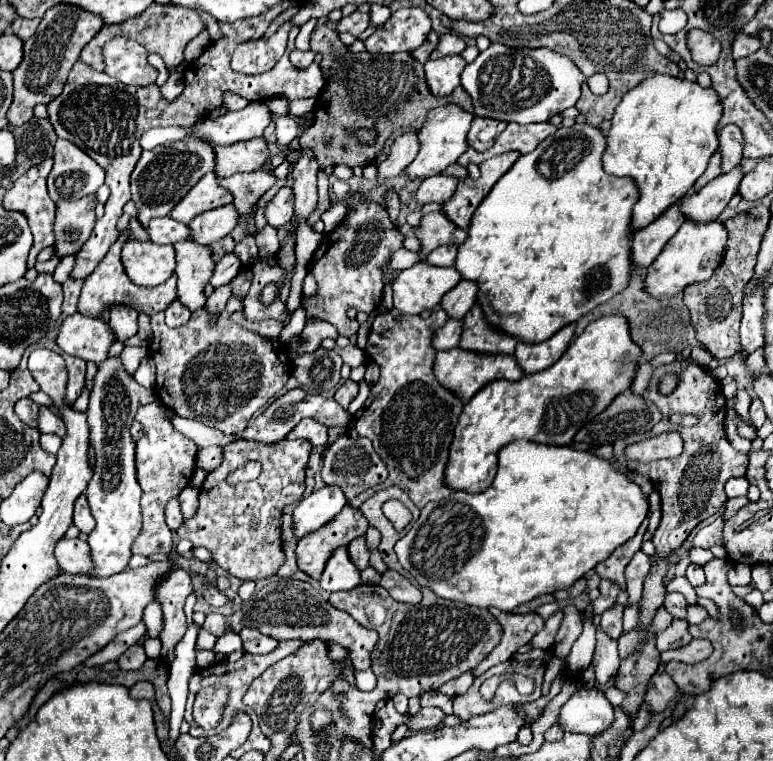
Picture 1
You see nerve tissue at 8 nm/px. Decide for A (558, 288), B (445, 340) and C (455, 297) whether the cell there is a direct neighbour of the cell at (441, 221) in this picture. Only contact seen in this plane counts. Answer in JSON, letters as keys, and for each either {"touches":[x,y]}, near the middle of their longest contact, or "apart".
{"A":{"touches":[465,239]},"B":"apart","C":"apart"}

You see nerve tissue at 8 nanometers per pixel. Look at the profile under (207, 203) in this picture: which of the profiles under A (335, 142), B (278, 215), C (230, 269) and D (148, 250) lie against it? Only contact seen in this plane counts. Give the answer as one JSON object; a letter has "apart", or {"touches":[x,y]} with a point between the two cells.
{"A":"apart","B":"apart","C":"apart","D":"apart"}

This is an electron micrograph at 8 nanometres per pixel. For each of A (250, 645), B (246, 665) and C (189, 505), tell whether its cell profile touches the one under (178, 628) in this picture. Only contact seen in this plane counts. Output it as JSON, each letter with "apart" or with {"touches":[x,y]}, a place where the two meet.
{"A":"apart","B":"apart","C":"apart"}

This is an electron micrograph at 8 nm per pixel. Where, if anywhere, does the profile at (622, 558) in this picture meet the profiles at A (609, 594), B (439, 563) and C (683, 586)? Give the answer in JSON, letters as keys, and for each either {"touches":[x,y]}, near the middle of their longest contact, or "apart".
{"A":{"touches":[613,581]},"B":{"touches":[624,542]},"C":"apart"}

